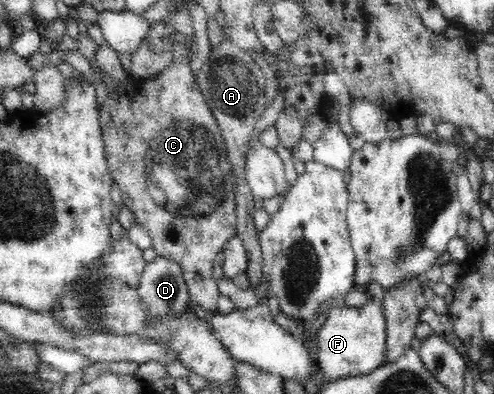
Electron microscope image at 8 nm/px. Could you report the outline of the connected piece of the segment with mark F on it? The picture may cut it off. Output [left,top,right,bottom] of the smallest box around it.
[316,280,389,378]

